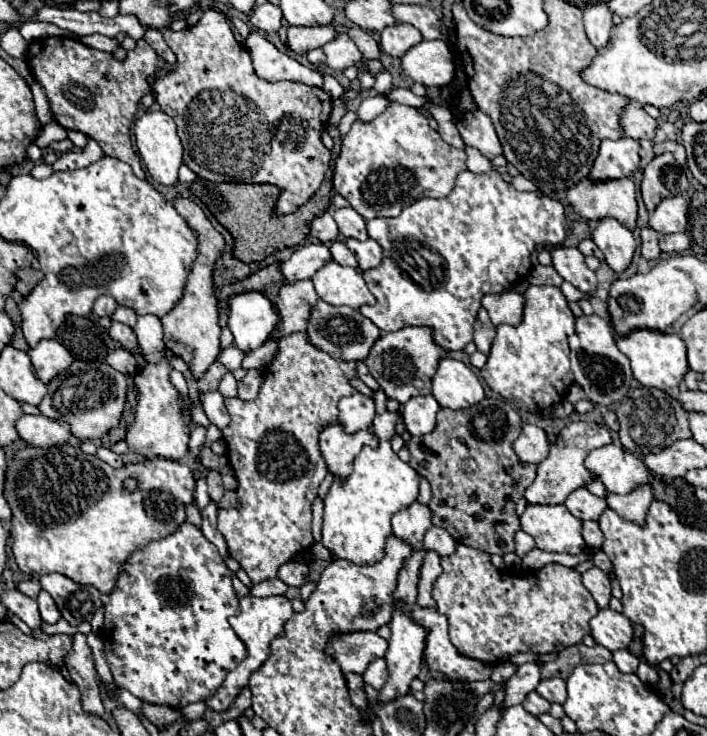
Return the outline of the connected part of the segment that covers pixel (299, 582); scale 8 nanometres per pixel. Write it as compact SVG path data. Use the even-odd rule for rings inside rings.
M290 561L278 569L278 579L290 587L301 587L308 577L308 565L304 562ZM304 569L304 571L302 571Z

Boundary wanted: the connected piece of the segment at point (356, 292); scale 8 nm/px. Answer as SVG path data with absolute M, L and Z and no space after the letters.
M328 263L318 269L312 277L316 293L322 301L330 305L346 305L360 309L362 305L374 305L376 299L368 291L362 273L354 267L342 267L338 263Z

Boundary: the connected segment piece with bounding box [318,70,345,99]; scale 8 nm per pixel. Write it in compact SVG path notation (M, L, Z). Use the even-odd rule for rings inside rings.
M322 70L318 71L324 78L323 90L326 91L333 99L341 97L345 93L344 88L333 76L327 74Z

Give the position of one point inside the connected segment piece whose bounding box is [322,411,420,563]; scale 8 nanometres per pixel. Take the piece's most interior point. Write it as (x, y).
(357, 512)

